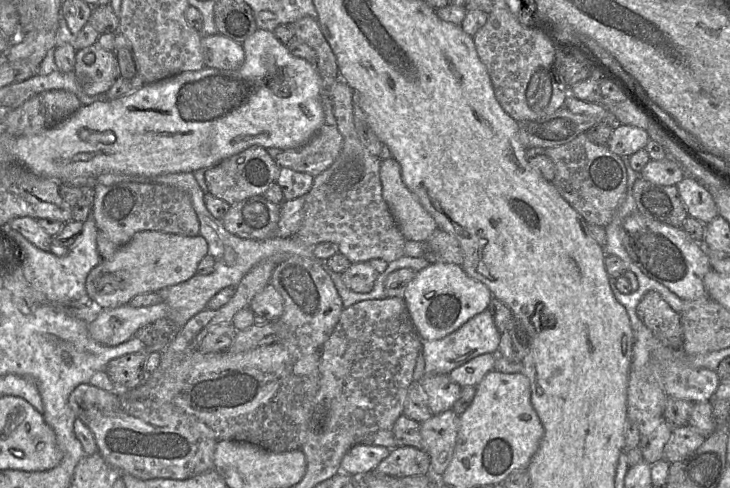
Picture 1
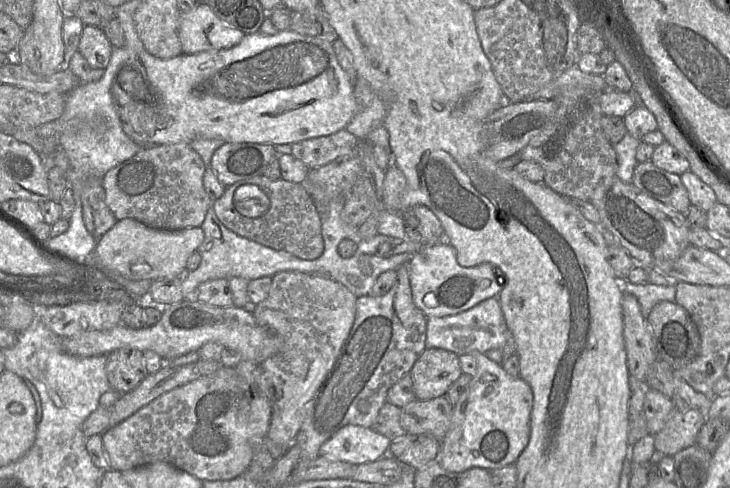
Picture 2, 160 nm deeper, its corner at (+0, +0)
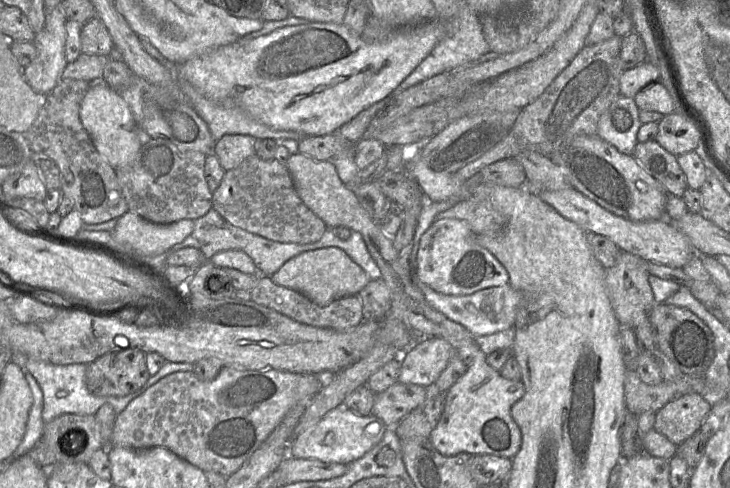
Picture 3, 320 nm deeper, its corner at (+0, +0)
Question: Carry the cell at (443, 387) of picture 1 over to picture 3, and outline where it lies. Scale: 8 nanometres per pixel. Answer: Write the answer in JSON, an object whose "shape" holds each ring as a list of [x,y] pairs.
{"shape":[[[422,338],[402,354],[399,382],[433,385],[455,352],[454,346],[444,338]]]}

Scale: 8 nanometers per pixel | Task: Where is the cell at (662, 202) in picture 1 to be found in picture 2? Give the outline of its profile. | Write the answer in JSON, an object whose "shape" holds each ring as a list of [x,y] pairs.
{"shape":[[[651,160],[638,162],[632,183],[650,197],[686,215],[691,205],[681,175],[655,166]]]}

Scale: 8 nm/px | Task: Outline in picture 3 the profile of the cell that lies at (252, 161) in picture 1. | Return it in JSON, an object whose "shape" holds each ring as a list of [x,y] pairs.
{"shape":[[[224,135],[214,146],[221,167],[227,172],[236,168],[246,158],[256,154],[257,139],[249,135]]]}

